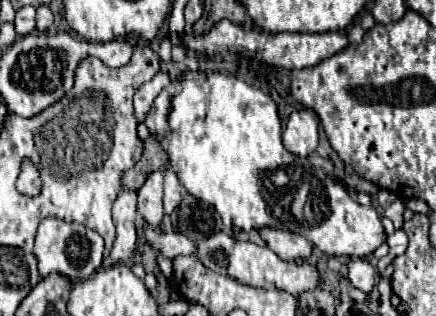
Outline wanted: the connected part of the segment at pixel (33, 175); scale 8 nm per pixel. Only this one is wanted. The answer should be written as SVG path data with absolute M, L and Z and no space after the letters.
M31 161L23 163L23 169L21 169L21 175L19 175L19 181L17 181L17 189L21 193L29 195L29 197L39 195L41 181L39 181L39 173L37 173L35 165L31 165Z

